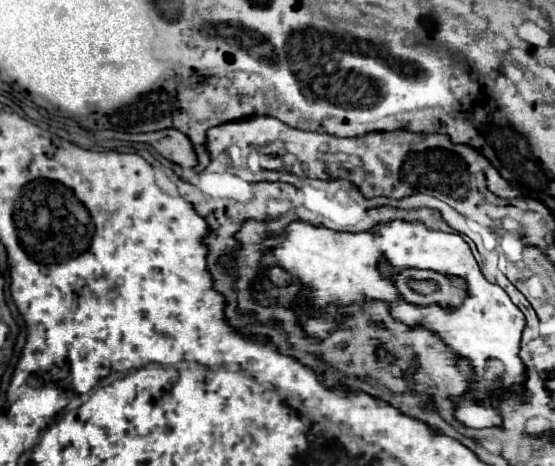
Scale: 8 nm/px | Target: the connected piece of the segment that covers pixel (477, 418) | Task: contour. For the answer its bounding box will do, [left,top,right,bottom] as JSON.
[455,395,501,429]

